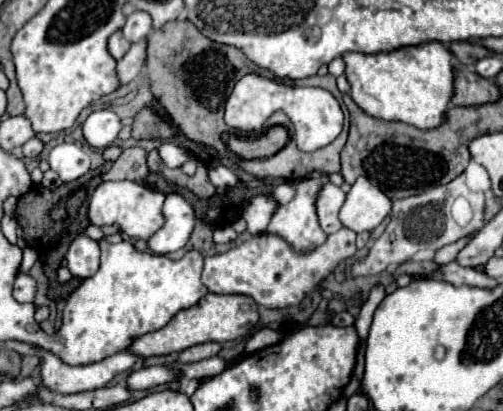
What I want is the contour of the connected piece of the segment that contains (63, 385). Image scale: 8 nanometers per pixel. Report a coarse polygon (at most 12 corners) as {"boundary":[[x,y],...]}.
{"boundary":[[45,353],[47,389],[73,395],[107,387],[137,357],[115,353],[97,363],[67,365]]}

